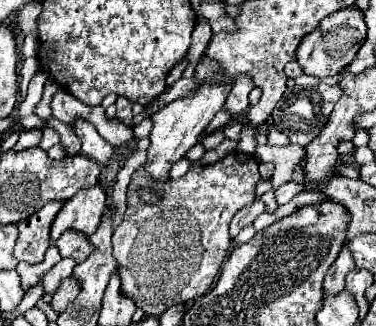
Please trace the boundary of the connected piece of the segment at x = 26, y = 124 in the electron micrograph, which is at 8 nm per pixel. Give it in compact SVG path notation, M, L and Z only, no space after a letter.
M35 114L28 115L26 117L20 118L19 126L24 130L29 130L33 128L43 129L46 126L46 121L43 121Z

